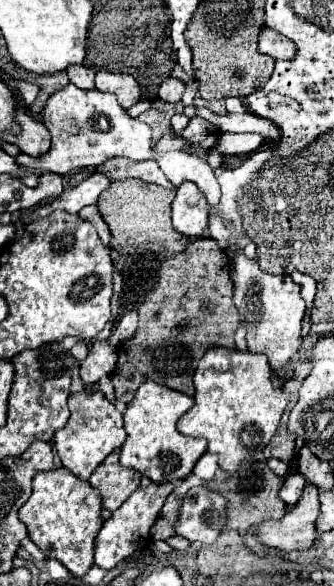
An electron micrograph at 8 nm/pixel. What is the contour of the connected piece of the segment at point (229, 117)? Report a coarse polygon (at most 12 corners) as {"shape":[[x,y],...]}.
{"shape":[[207,108],[196,115],[220,132],[258,132],[278,142],[278,128],[252,112],[218,116]]}

